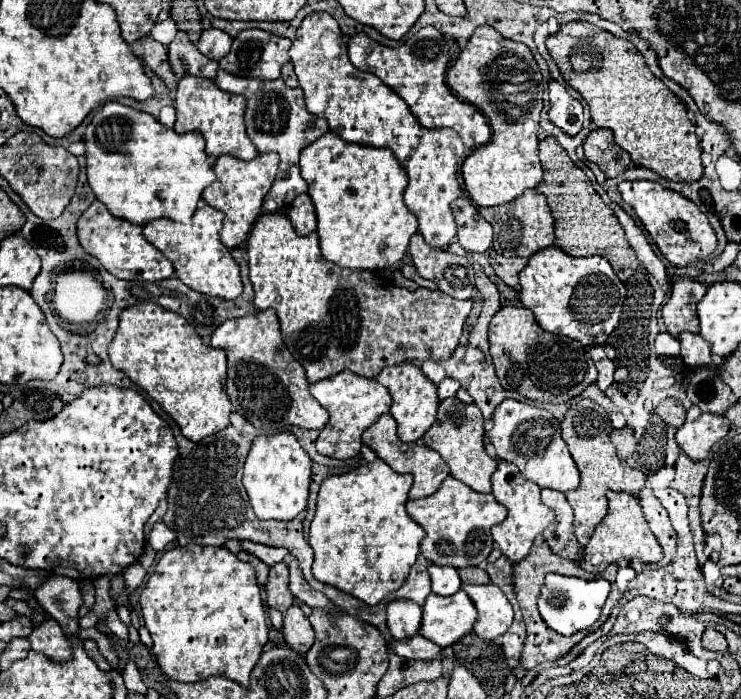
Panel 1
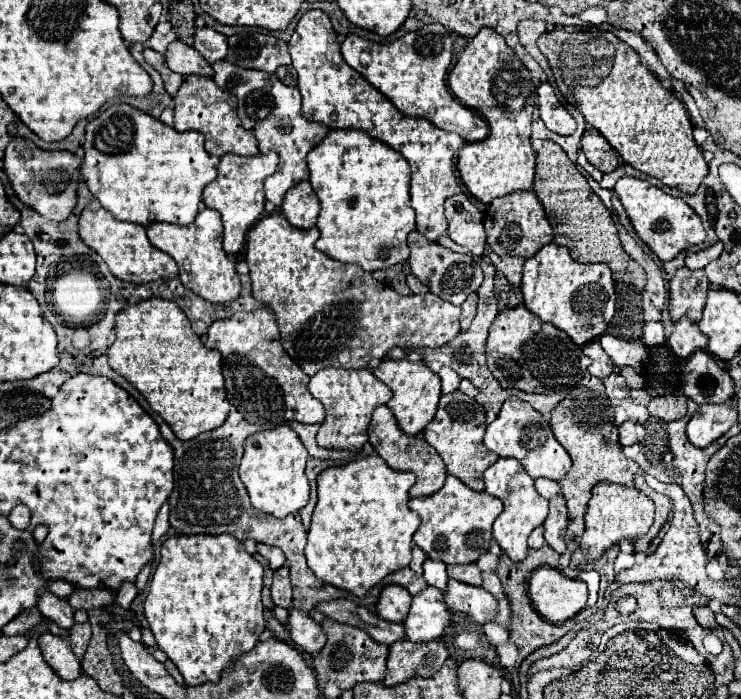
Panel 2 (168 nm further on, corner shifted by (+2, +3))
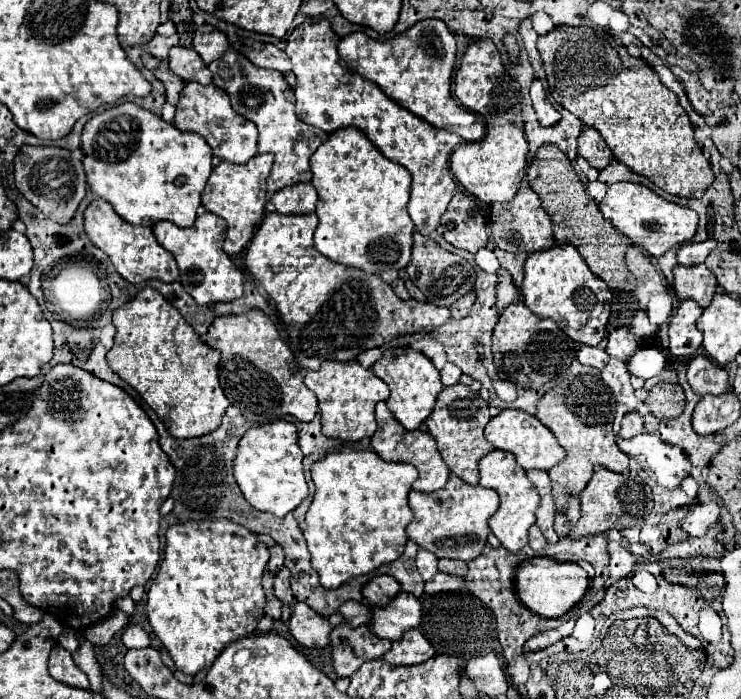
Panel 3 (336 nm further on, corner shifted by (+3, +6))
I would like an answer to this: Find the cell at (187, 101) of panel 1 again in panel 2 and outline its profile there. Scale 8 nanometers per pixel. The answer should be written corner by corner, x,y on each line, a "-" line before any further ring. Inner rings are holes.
188,75
184,77
184,83
174,97
174,129
178,131
200,131
206,139
206,151
210,155
222,157
226,153
234,155
258,155
256,137
248,133
236,115
236,95
220,89
210,77
198,77

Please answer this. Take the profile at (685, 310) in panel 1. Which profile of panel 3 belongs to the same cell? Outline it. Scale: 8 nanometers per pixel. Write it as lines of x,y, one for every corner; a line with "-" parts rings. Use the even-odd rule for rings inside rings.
677,264
675,270
675,294
679,296
679,300
695,300
701,308
711,304
711,298
717,290
717,280
715,276
707,270
705,264
697,264
697,266
681,266

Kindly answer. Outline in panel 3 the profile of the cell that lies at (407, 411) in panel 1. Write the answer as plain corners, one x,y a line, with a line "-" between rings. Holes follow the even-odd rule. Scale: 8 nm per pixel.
390,348
373,364
373,372
391,390
391,396
387,398
387,408
391,410
391,414
403,424
403,428
417,430
431,414
435,400
443,390
439,370
433,366
433,362
425,354
411,348

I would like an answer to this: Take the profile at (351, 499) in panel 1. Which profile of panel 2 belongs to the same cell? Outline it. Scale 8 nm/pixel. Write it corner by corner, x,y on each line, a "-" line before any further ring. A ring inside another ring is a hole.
378,455
356,459
340,467
324,469
318,475
318,503
312,513
308,543
304,551
308,567
314,571
314,575
328,585
364,597
386,575
406,567
412,559
412,535
420,525
420,517
408,507
408,491
414,485
414,481
414,473
394,471

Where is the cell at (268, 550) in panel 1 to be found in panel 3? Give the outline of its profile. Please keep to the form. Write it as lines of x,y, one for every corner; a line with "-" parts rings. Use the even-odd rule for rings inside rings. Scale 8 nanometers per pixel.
275,544
275,546
269,548
269,552
271,552
271,558
269,558
267,568
269,568
273,574
277,574
277,572
283,568
283,560
285,560
285,556
283,556
283,548
281,548
279,544

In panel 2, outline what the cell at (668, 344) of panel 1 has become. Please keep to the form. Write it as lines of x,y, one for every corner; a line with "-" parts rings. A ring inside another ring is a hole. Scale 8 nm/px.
646,321
644,323
644,343
648,347
654,347
654,345
662,345
666,343
666,337
664,337
664,327
660,321

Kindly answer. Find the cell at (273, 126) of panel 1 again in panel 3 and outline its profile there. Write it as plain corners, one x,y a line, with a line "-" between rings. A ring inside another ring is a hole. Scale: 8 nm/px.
231,48
227,54
223,54
223,58
211,62
209,70
213,72
213,84
229,94
233,110
259,128
259,152
275,154
275,164
267,178
267,192
275,194
285,186
311,182
309,158
327,140
329,134
307,126
295,116
295,94
293,88
289,88
285,76
277,70
263,70
253,66

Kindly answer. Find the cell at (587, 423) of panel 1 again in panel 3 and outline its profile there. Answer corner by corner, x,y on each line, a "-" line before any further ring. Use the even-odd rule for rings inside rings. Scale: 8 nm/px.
575,380
573,384
557,384
551,388
537,404
537,418
555,434
559,444
567,450
565,460
559,466
549,470
553,482
553,498
557,504
557,522
555,530
559,538
567,538
571,526
577,524
581,516
579,494
591,480
595,466
607,466
611,472
627,472
629,456
619,450
613,432
613,394
607,390
601,392
601,386
589,384
589,380

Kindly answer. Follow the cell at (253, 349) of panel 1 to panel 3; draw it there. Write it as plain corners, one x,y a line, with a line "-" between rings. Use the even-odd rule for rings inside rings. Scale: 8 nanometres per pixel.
253,308
245,314
227,314
213,320
207,344
221,352
219,380
225,396
249,422
273,422
291,414
299,422
311,422
319,410
317,396
303,384
303,372
295,366
289,346
279,338
273,320

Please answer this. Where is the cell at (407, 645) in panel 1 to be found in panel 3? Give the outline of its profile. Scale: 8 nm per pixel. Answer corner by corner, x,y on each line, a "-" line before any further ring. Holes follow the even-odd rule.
347,600
341,604
339,608
339,614
351,622
351,626
359,626
359,624
367,624
373,614
371,614
371,608
363,602
357,602
357,600

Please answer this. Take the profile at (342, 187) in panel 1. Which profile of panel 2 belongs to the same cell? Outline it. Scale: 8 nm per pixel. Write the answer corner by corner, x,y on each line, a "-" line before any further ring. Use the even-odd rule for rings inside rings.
336,129
308,153
308,169
310,185
320,201
320,239
316,241
316,249
336,261
360,265
364,271
388,269
408,259
406,237
416,229
416,221
410,209
410,167
400,153
360,129

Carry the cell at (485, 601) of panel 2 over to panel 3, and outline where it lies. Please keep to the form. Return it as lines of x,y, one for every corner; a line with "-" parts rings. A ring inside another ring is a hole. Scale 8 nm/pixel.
439,572
431,582
425,582
425,592
427,592
427,594
453,592
453,590
461,590
463,586
465,586
465,580
463,580
463,578
457,578
457,576

